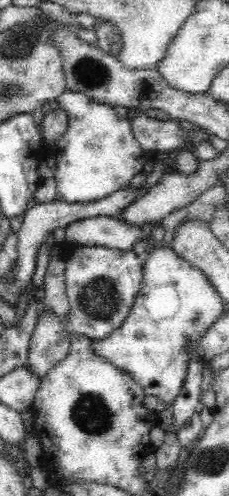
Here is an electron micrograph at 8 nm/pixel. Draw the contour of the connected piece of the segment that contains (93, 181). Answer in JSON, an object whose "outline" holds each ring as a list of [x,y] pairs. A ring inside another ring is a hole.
{"outline":[[[65,90],[55,101],[54,105],[61,107],[61,110],[69,116],[68,128],[65,133],[56,141],[52,154],[56,161],[54,174],[57,182],[57,193],[61,195],[63,202],[87,203],[99,199],[105,199],[113,191],[127,188],[131,179],[144,171],[145,163],[152,159],[152,154],[146,152],[133,136],[129,119],[119,117],[117,111],[111,106],[96,103],[88,95]]]}

